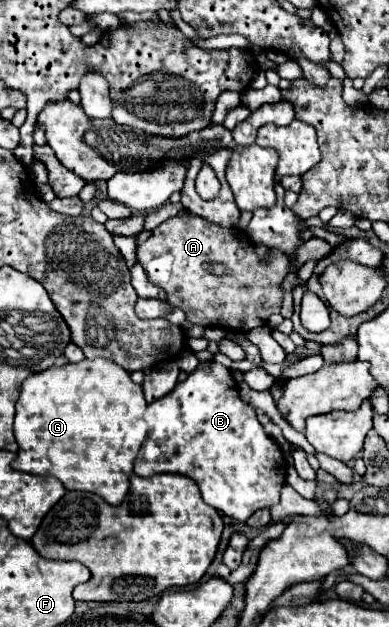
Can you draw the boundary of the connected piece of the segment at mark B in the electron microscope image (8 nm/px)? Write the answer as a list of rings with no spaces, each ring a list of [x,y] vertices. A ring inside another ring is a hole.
[[[209,360],[201,362],[195,372],[187,376],[185,382],[179,382],[171,394],[147,404],[145,422],[149,426],[147,440],[141,446],[141,454],[135,460],[137,476],[153,474],[183,474],[197,482],[203,500],[213,506],[219,514],[227,514],[239,522],[245,522],[253,512],[261,508],[271,508],[279,502],[279,492],[285,486],[285,458],[281,446],[265,434],[257,412],[239,398],[237,382],[231,376],[231,370]]]

